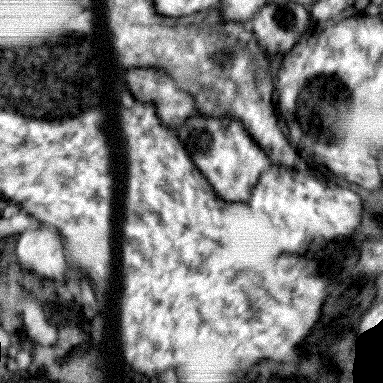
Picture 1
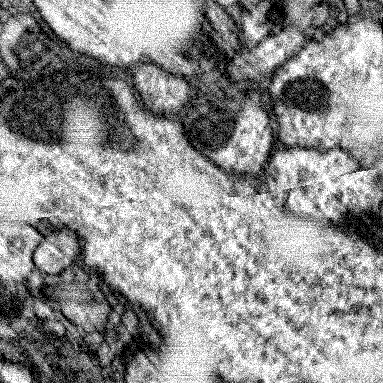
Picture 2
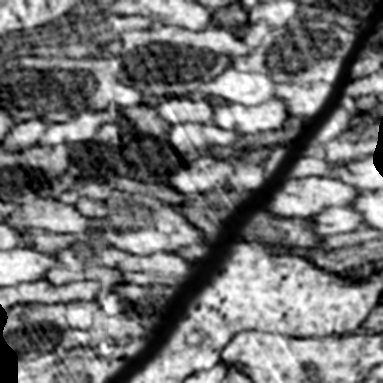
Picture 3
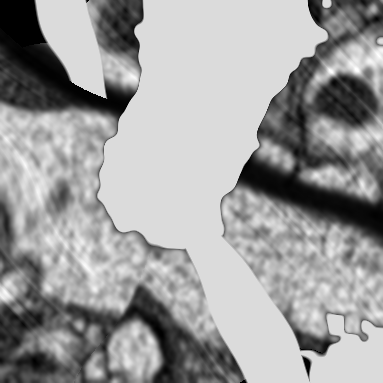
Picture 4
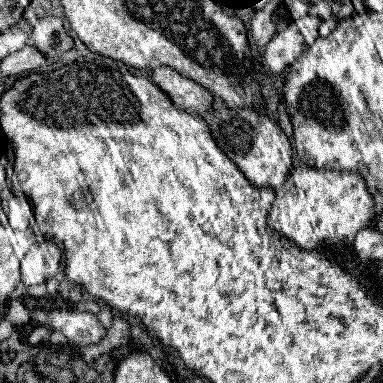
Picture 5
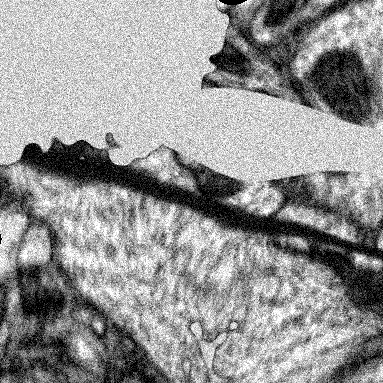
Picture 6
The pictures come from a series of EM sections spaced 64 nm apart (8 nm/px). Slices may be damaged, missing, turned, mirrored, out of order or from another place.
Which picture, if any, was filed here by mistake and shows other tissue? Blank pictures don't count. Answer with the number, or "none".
3

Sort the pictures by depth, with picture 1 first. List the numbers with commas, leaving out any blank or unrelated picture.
1, 6, 4, 5, 2

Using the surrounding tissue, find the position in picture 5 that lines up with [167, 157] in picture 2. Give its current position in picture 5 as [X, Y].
[196, 153]

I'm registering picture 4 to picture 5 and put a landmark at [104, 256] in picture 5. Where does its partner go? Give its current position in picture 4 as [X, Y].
[77, 263]

